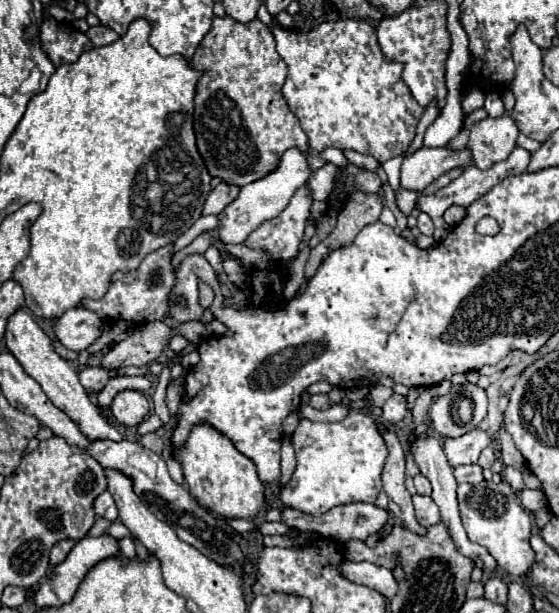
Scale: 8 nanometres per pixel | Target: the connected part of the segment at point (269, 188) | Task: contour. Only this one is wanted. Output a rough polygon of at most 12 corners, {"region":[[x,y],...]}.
{"region":[[299,148],[241,188],[221,212],[219,238],[243,244],[285,210],[313,170]]}

